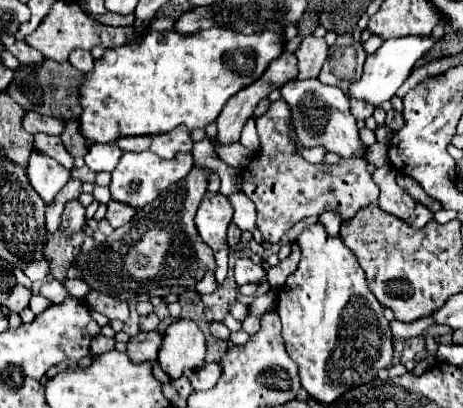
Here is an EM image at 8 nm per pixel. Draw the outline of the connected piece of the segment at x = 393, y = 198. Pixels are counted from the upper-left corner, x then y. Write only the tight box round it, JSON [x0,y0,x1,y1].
[373,165,433,227]

